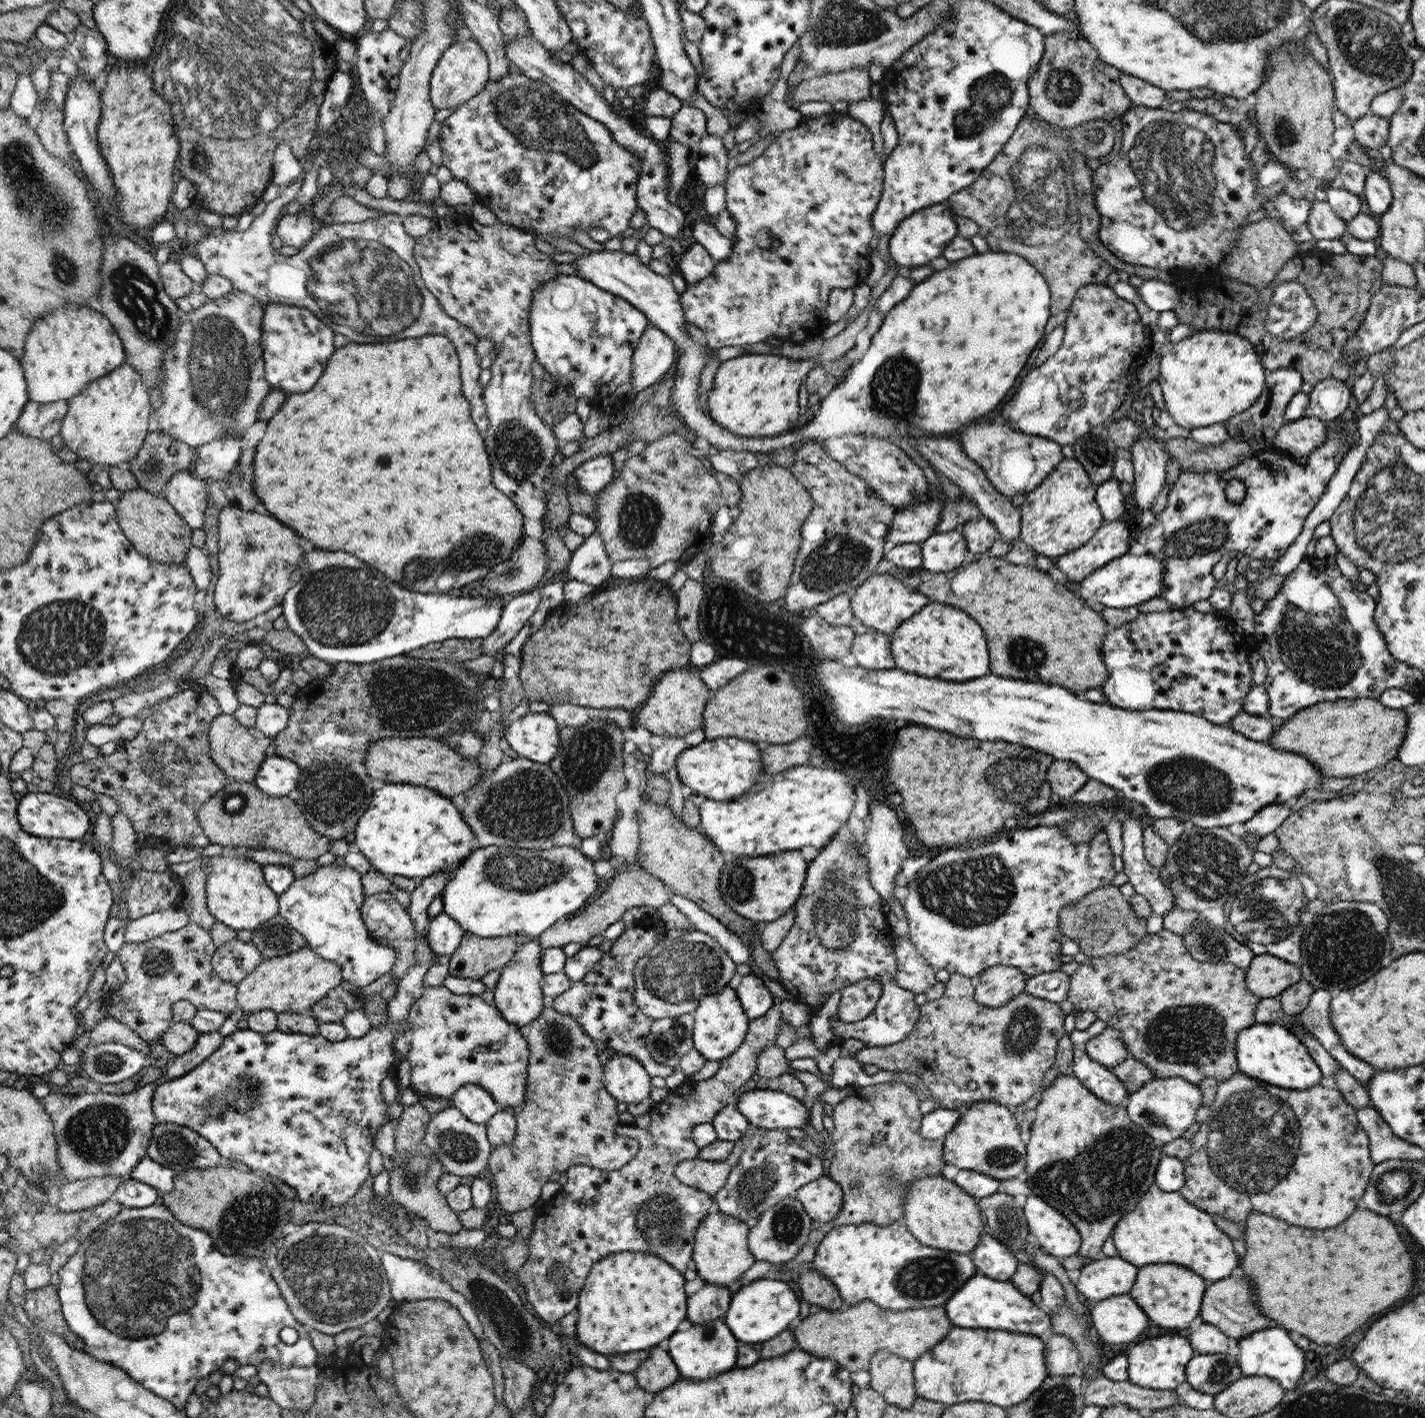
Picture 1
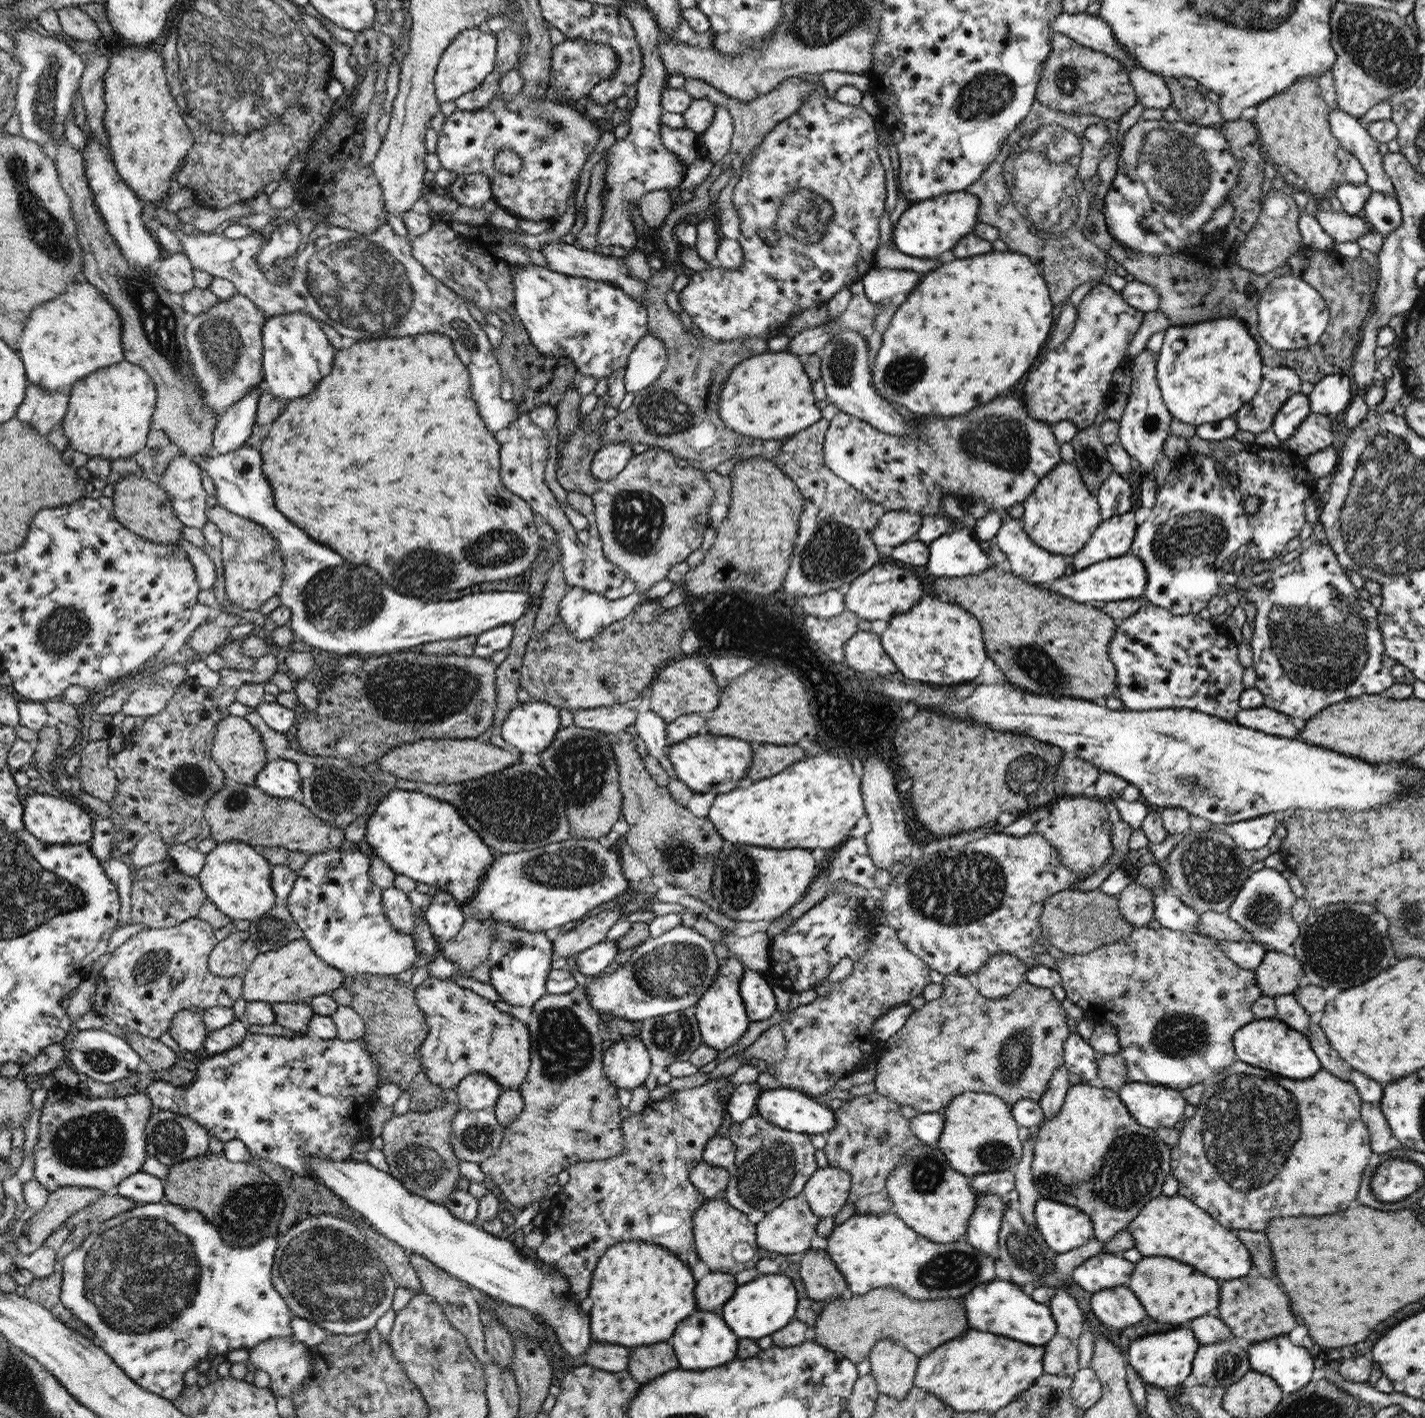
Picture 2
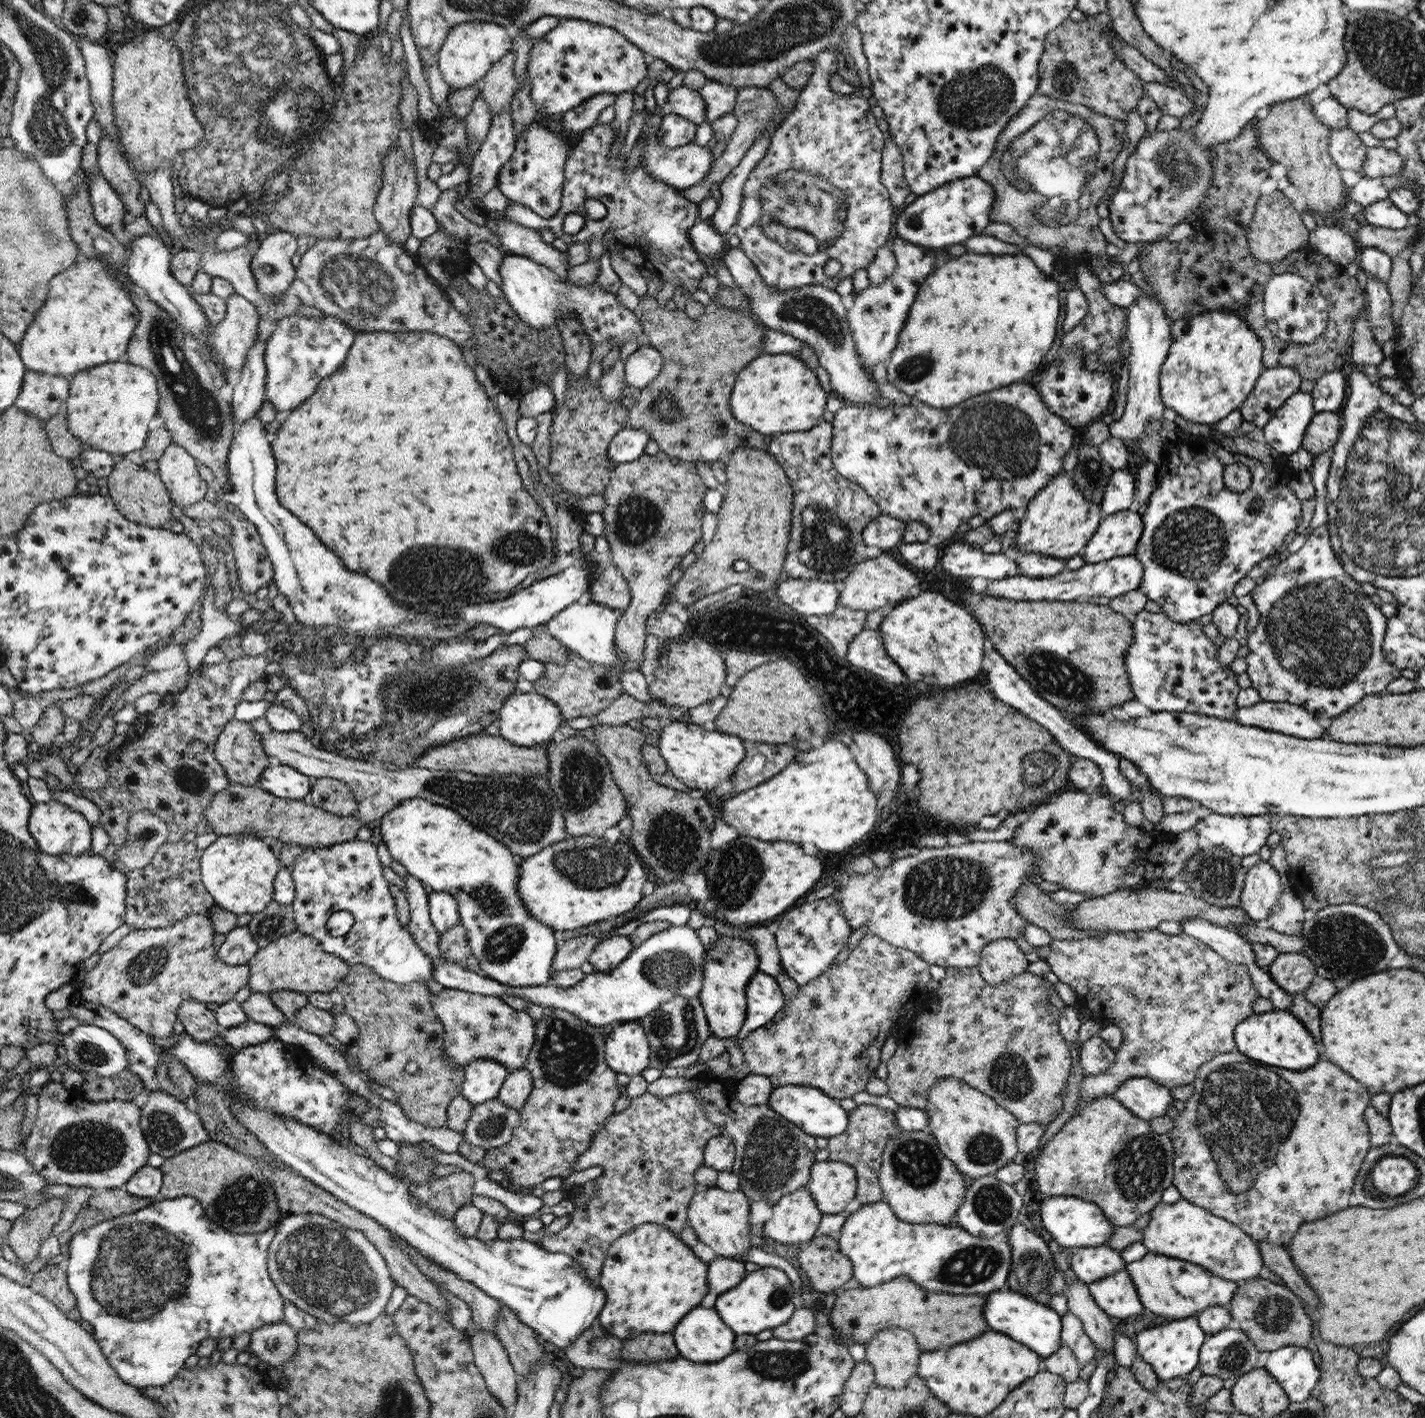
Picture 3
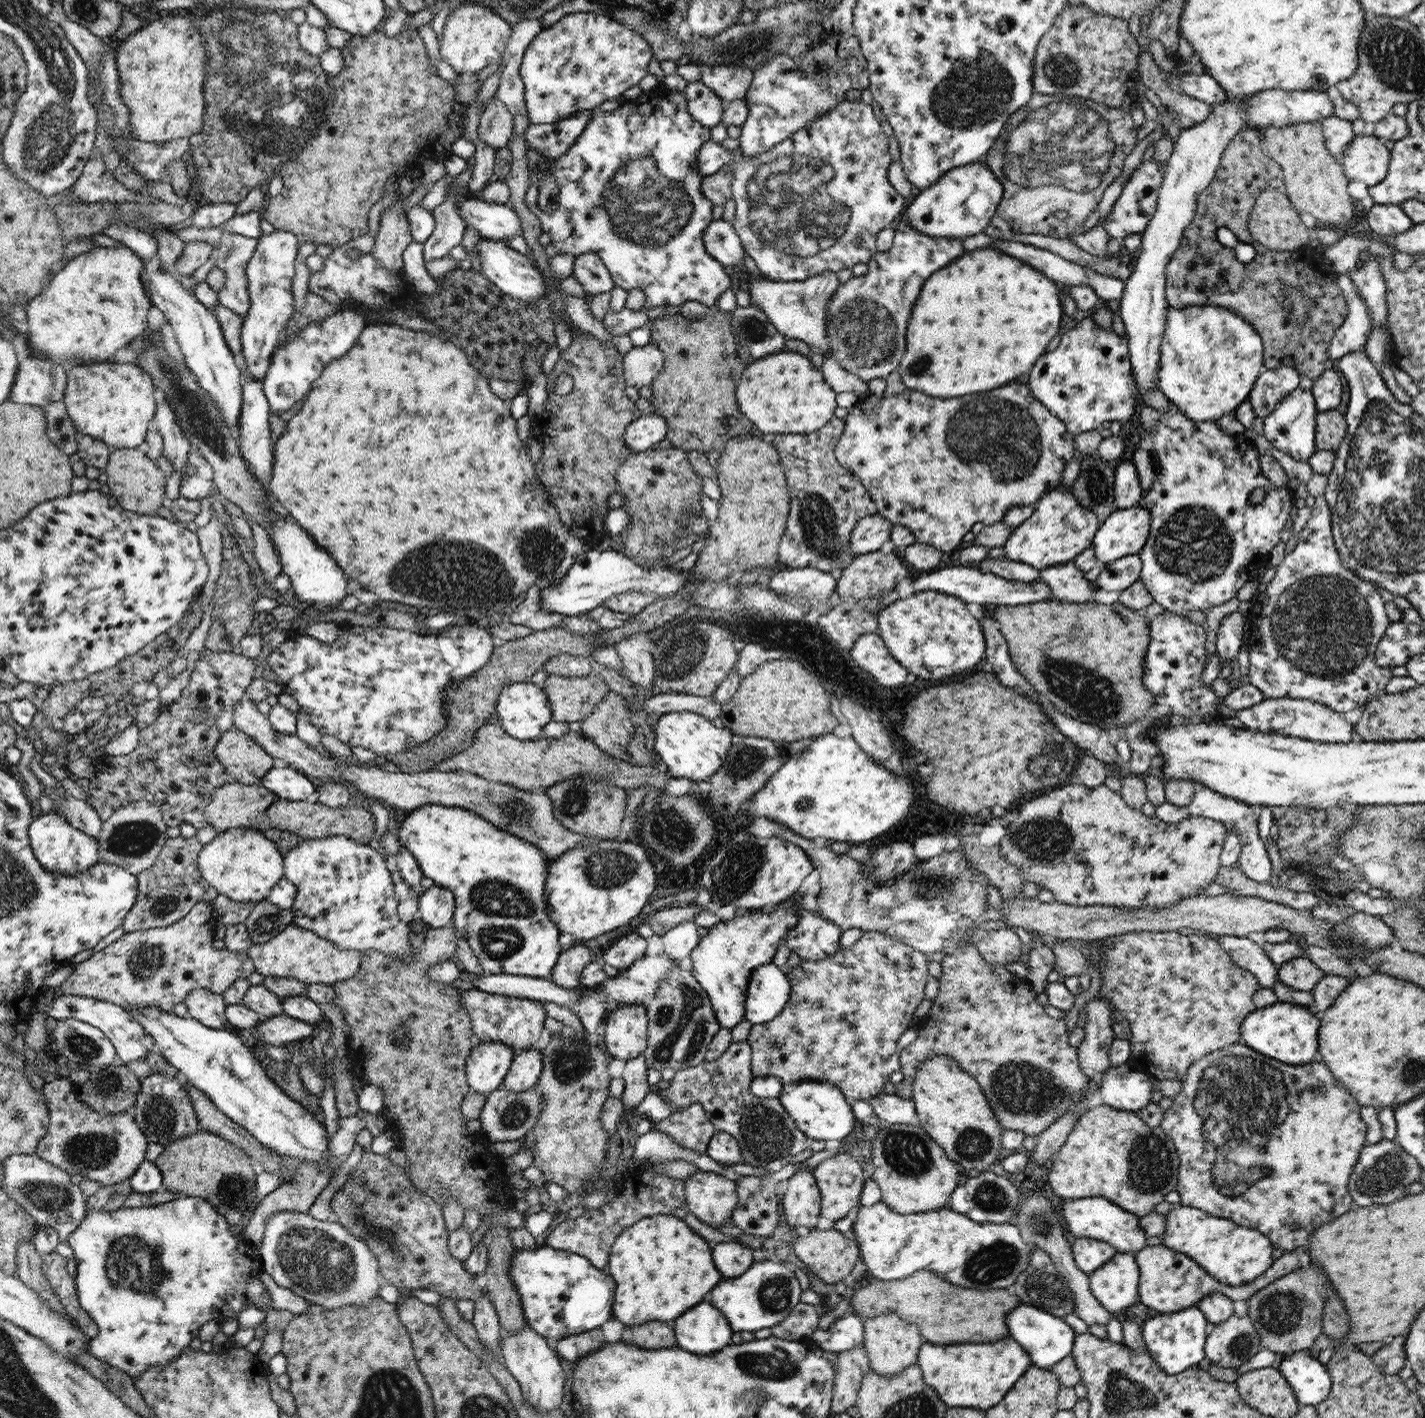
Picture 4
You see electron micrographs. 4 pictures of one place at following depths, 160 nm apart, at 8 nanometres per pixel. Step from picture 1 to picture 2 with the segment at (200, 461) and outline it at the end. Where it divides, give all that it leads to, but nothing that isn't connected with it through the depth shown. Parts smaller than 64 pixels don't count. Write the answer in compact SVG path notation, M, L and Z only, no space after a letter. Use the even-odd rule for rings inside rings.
M257 388L254 392L249 392L246 396L243 396L243 398L236 404L233 404L230 409L224 413L225 416L216 423L211 436L213 452L215 452L216 455L238 450L246 443L246 440L250 438L252 426L256 424L258 399L262 390L262 388Z

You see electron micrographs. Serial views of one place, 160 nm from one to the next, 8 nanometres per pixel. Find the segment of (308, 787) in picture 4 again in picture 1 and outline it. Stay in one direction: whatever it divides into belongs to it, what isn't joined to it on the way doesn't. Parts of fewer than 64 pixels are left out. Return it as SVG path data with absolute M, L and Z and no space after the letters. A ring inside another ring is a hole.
M273 754L264 760L254 783L268 796L282 797L298 786L300 772L294 761Z

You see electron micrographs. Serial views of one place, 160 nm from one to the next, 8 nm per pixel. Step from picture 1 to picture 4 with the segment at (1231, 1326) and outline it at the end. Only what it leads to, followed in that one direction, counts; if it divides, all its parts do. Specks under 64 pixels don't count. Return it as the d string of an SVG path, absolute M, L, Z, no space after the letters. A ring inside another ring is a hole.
M1302 1268L1294 1270L1282 1279L1261 1288L1248 1298L1248 1317L1254 1322L1260 1335L1262 1348L1277 1354L1287 1354L1309 1348L1323 1330L1322 1304L1324 1290L1332 1290L1326 1276L1320 1274L1320 1268Z

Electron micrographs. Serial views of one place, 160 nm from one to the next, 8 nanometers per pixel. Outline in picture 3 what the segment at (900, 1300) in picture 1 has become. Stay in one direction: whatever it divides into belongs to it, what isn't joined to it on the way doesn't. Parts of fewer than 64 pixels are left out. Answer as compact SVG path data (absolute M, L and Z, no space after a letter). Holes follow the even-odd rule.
M885 1200L872 1204L864 1204L852 1208L841 1227L838 1238L840 1250L855 1266L857 1286L864 1288L887 1283L900 1276L912 1279L920 1288L928 1292L948 1292L958 1295L988 1295L1007 1287L1012 1259L1012 1247L1008 1241L1008 1232L1002 1232L996 1237L980 1238L970 1235L957 1224L910 1224L904 1221Z

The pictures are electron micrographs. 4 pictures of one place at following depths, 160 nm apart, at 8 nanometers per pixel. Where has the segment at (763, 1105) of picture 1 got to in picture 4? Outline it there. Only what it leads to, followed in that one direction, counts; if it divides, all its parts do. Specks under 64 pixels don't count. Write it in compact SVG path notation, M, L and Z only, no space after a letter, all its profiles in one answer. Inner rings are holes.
M800 1081L783 1084L778 1098L795 1120L795 1124L813 1140L842 1141L854 1130L854 1124L857 1124L857 1119L854 1118L852 1108L846 1102L843 1092L840 1092L836 1085L828 1082Z

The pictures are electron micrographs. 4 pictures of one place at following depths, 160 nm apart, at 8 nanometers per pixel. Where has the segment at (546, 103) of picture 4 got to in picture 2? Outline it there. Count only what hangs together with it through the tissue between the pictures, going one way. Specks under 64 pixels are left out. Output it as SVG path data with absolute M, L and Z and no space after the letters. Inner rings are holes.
M565 38L560 45L553 47L549 88L559 101L578 100L588 96L600 80L610 78L618 69L619 56L616 56L614 48L583 38Z

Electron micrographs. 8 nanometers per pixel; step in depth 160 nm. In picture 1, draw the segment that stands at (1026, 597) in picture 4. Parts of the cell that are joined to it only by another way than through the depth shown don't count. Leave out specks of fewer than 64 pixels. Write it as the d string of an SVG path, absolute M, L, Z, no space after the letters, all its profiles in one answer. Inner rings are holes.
M1127 553L1116 560L1111 560L1102 568L1095 570L1079 583L1076 591L1080 592L1087 603L1104 604L1108 608L1128 608L1142 604L1150 598L1158 597L1163 587L1165 562L1150 555L1132 556Z

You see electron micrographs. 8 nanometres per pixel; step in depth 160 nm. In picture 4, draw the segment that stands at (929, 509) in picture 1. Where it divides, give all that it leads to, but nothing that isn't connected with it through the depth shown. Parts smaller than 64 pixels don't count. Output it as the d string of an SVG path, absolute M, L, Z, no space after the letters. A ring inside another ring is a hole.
M880 514L864 517L855 525L850 546L850 552L854 556L880 551L882 544L891 539L891 528L894 526L891 520Z

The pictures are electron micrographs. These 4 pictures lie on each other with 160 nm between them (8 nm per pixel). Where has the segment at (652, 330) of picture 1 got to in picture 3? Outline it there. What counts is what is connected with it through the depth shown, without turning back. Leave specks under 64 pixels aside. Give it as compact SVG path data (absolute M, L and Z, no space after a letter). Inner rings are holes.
M644 343L625 361L625 381L632 388L643 389L660 374L663 356L658 350Z

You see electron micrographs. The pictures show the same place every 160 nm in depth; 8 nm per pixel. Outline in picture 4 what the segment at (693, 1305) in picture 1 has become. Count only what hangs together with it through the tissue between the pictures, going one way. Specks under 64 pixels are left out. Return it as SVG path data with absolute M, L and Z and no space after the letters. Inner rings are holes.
M740 1242L720 1243L712 1250L716 1269L723 1274L723 1279L736 1278L748 1271L754 1263L752 1252L752 1248L745 1247Z

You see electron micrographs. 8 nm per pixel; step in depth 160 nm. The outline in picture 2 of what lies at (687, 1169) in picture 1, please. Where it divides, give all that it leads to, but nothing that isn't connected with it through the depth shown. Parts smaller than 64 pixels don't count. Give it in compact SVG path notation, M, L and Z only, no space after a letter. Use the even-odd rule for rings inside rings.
M702 1161L691 1167L690 1179L708 1199L714 1199L718 1192L727 1188L729 1171L722 1167L715 1167Z

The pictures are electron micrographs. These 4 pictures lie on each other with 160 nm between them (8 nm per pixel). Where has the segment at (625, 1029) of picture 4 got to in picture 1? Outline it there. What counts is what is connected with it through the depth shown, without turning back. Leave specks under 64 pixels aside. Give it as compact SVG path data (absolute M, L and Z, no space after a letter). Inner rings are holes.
M615 1055L605 1066L604 1080L607 1091L620 1102L638 1104L651 1094L651 1076L634 1056Z

